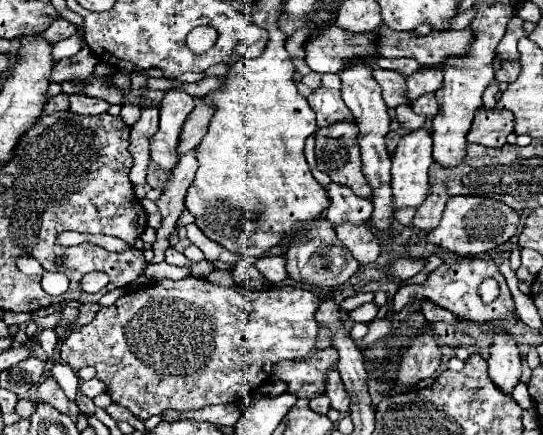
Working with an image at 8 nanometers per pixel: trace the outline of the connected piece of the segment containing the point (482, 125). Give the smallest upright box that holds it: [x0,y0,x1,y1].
[467,109,513,147]

